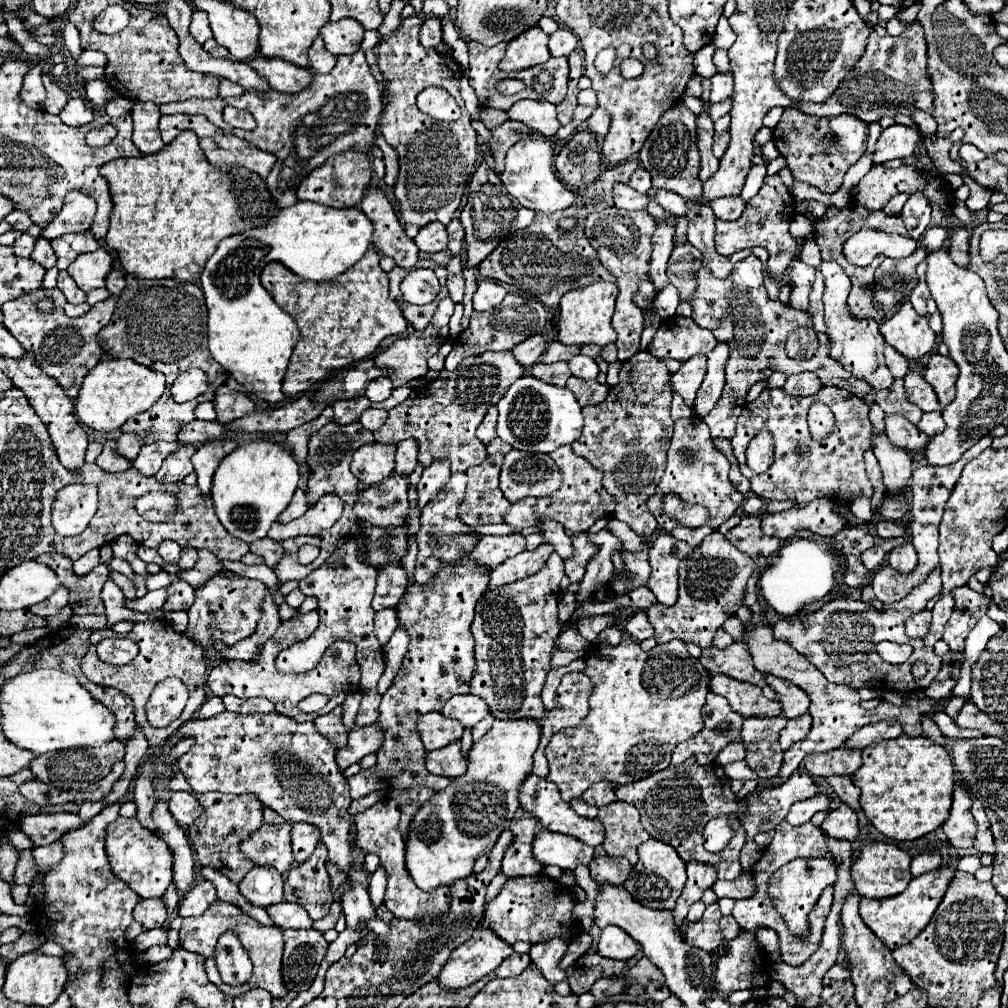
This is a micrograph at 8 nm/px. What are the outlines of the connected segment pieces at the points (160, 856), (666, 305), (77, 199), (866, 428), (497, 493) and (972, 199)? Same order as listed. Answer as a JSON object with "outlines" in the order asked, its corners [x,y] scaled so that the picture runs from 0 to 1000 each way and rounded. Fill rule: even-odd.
{"outlines":[[[[116,811],[106,822],[106,848],[110,864],[116,872],[124,874],[138,890],[160,890],[164,882],[170,878],[170,862],[172,862],[172,848],[162,832],[152,828],[150,824],[142,822],[136,813]]],[[[662,283],[648,299],[648,309],[652,313],[656,313],[656,316],[662,316],[662,314],[668,314],[670,313],[670,307],[674,303],[674,293],[672,293],[672,287],[668,283]]],[[[72,189],[64,195],[61,211],[57,213],[55,219],[51,219],[51,223],[47,223],[43,235],[51,239],[64,231],[86,229],[92,221],[92,213],[94,213],[94,199],[90,195],[84,195],[84,191],[80,189]]],[[[765,384],[755,388],[755,392],[741,400],[731,416],[731,430],[725,436],[727,449],[733,457],[735,469],[745,477],[745,487],[757,495],[785,495],[791,499],[803,499],[811,493],[832,495],[844,499],[852,489],[864,493],[866,483],[858,471],[856,451],[864,441],[864,418],[862,418],[862,404],[840,386],[832,384],[814,384],[805,394],[787,394],[781,392],[777,386]],[[807,398],[820,400],[828,410],[828,428],[816,436],[807,438],[803,424],[799,420],[801,408]],[[763,426],[769,434],[769,459],[763,467],[751,471],[743,467],[739,459],[739,445],[747,430]]],[[[483,451],[477,461],[463,465],[463,487],[461,495],[455,501],[455,515],[465,521],[483,521],[483,519],[499,519],[499,507],[507,501],[497,485],[495,485],[495,465],[499,459],[499,451]]],[[[957,176],[955,180],[957,180],[957,182],[961,184],[961,188],[963,188],[961,197],[957,199],[957,203],[961,205],[961,209],[973,209],[973,207],[977,207],[977,205],[981,203],[981,197],[983,197],[983,191],[985,191],[985,189],[975,188],[971,182],[967,182],[967,180],[961,178],[961,176]]]]}

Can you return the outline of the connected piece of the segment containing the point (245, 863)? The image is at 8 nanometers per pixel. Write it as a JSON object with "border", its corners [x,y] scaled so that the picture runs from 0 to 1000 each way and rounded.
{"border":[[[201,787],[195,789],[201,799],[201,809],[191,816],[193,824],[188,820],[186,828],[195,846],[195,854],[199,858],[213,858],[229,876],[237,876],[247,862],[251,862],[251,854],[245,852],[237,844],[237,836],[249,830],[261,816],[259,811],[259,795],[253,795],[249,789],[227,789],[227,787]]]}

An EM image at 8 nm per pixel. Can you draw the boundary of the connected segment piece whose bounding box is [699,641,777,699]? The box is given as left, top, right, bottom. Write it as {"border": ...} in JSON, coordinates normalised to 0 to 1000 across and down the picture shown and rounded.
{"border":[[[735,636],[727,638],[721,644],[701,642],[701,644],[697,644],[693,656],[705,670],[715,668],[715,670],[721,670],[731,676],[743,676],[747,680],[753,680],[757,684],[759,691],[763,691],[763,693],[771,691],[771,688],[761,680],[759,672],[745,660],[745,650],[741,648],[741,642]]]}

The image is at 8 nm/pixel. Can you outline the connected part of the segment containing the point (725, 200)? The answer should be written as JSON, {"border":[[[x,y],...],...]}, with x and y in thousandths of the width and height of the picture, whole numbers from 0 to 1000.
{"border":[[[734,194],[716,195],[712,198],[699,200],[699,202],[707,207],[709,215],[719,217],[719,219],[733,217],[740,205],[740,200]]]}

